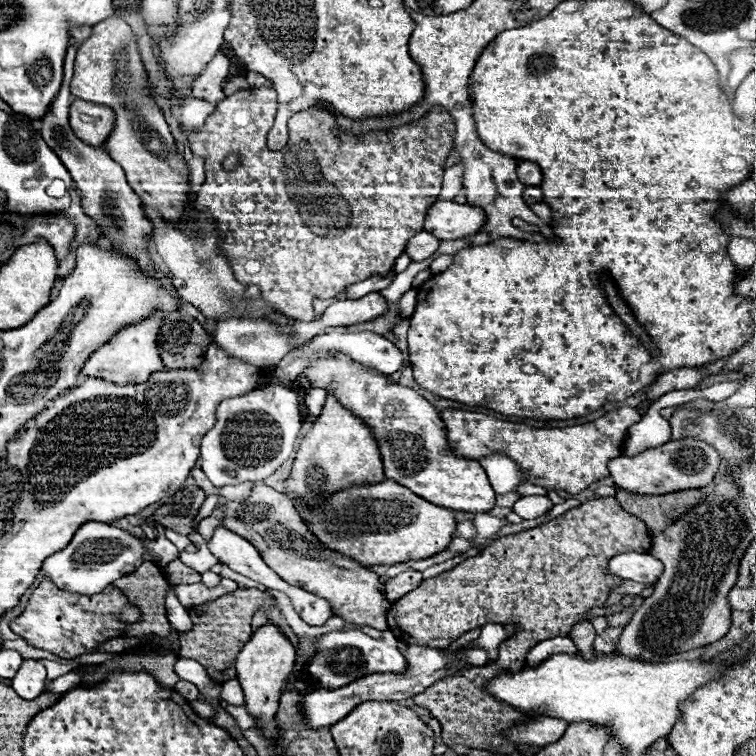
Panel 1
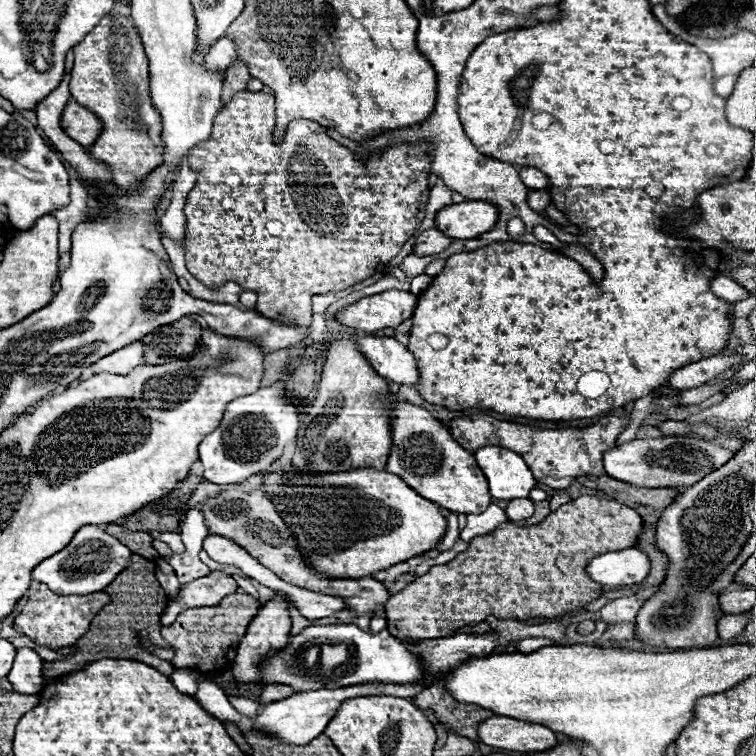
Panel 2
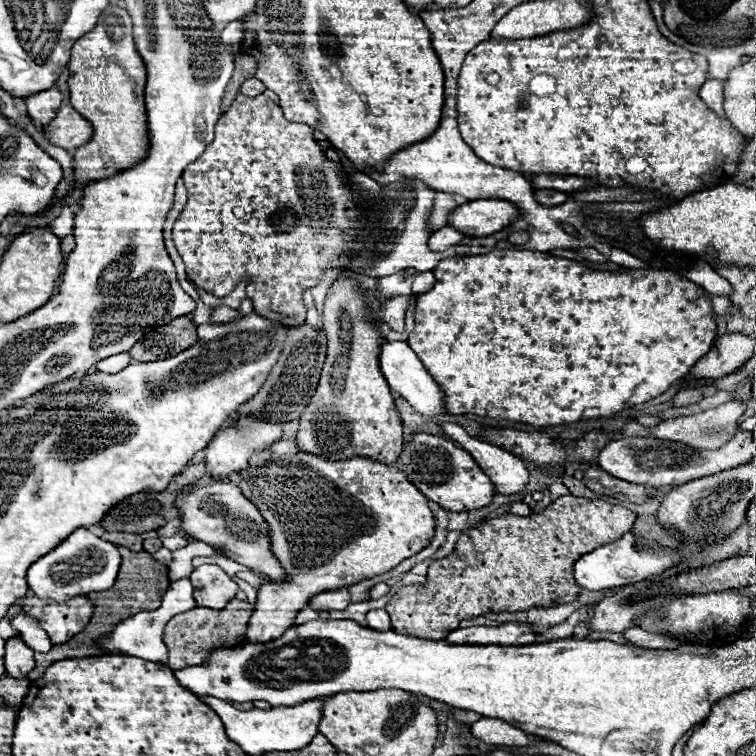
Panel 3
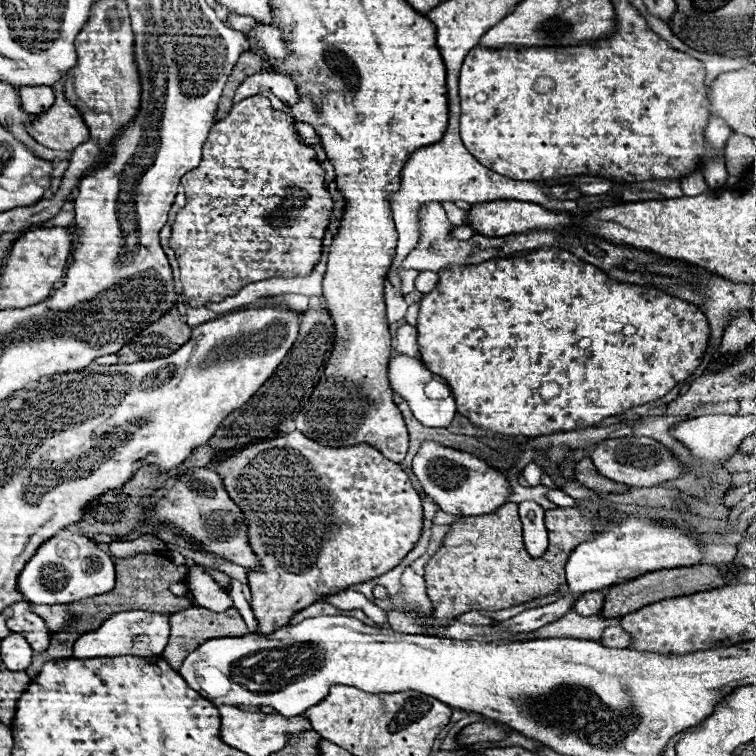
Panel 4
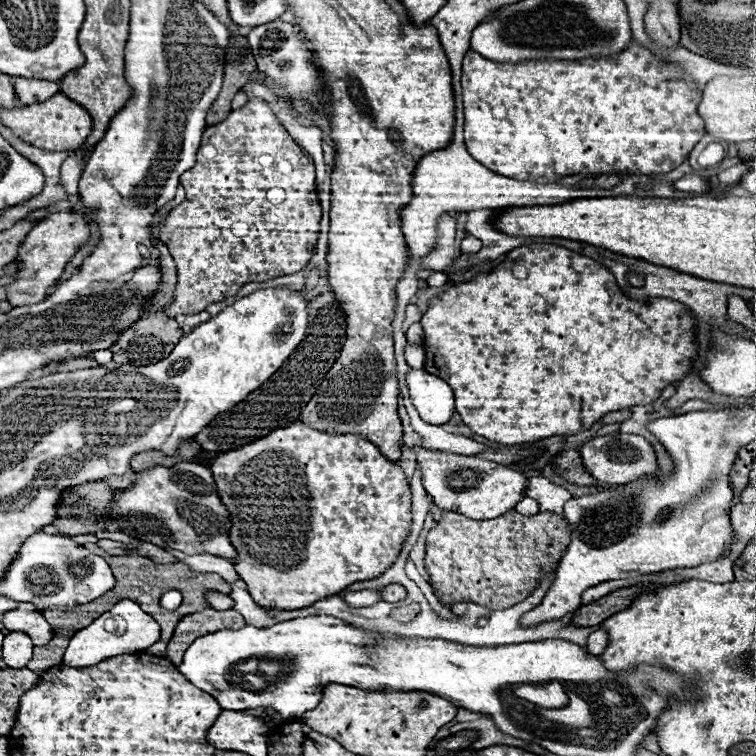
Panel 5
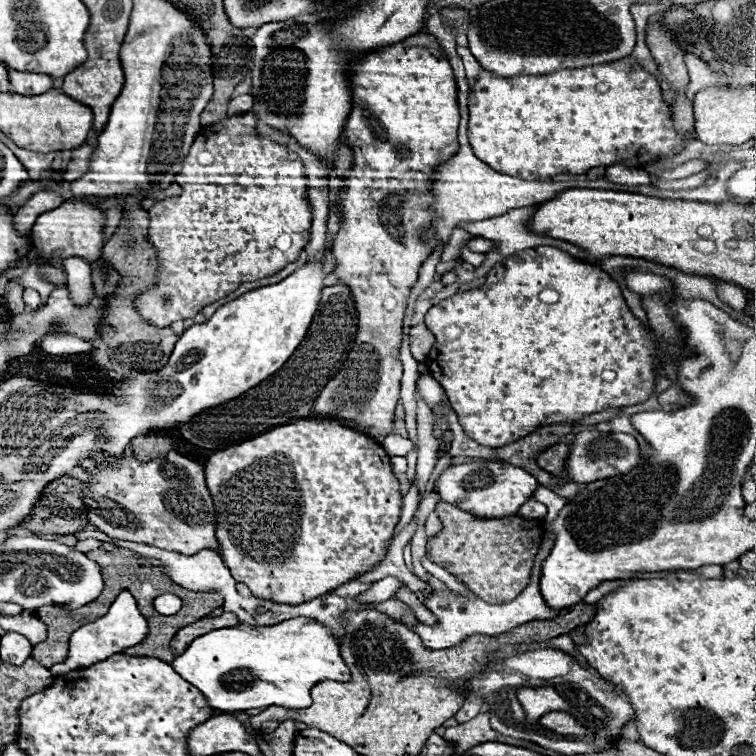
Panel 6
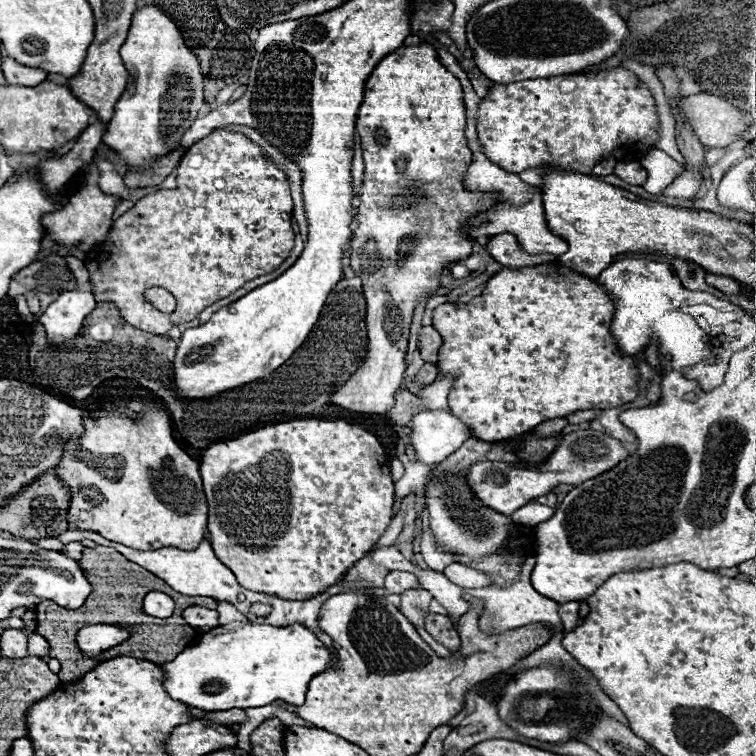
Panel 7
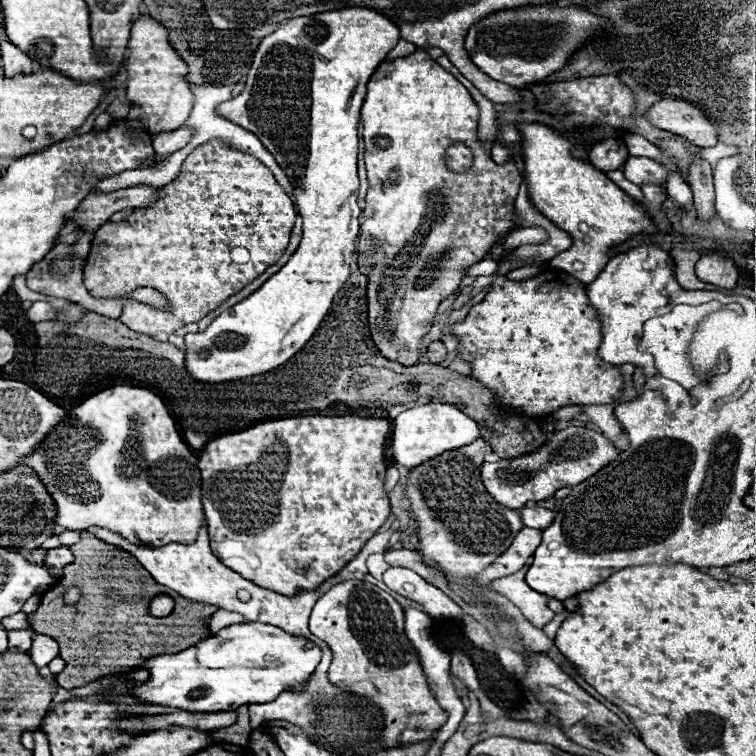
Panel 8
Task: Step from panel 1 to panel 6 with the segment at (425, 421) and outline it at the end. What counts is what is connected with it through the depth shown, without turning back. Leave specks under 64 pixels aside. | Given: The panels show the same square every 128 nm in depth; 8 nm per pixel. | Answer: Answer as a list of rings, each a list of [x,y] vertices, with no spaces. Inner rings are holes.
[[[470,462],[444,470],[436,482],[436,492],[440,492],[442,500],[482,518],[504,518],[514,516],[522,502],[528,502],[538,488],[538,480],[526,470],[506,464],[506,462]]]

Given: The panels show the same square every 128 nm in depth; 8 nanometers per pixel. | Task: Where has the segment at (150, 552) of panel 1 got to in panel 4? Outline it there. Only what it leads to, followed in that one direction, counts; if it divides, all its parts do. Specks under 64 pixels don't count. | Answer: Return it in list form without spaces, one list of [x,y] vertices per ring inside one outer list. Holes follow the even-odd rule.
[[[62,530],[56,536],[42,542],[36,554],[26,562],[20,572],[16,590],[30,604],[70,604],[82,598],[106,594],[114,588],[114,564],[108,554],[104,554],[94,540],[80,532]]]

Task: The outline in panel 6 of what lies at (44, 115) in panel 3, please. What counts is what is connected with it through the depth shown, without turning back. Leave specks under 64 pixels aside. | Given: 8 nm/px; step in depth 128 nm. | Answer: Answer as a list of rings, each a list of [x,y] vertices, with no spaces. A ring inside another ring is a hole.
[[[8,68],[8,80],[12,84],[12,90],[24,96],[42,94],[44,90],[52,88],[52,78],[48,74],[36,74],[36,72],[18,72],[14,68]]]

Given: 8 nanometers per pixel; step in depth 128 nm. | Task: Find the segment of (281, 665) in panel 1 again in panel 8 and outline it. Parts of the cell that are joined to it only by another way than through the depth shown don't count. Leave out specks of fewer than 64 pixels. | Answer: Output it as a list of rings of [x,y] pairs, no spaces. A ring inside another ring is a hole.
[[[298,416],[298,418],[282,418],[258,424],[254,428],[220,436],[208,442],[200,454],[200,472],[202,472],[202,504],[206,512],[206,526],[210,534],[210,546],[216,556],[242,578],[274,590],[278,594],[296,596],[302,590],[314,590],[326,578],[338,574],[346,562],[350,562],[360,548],[366,544],[368,538],[376,534],[376,530],[388,520],[390,516],[390,502],[382,490],[386,464],[384,464],[384,440],[390,432],[390,422],[384,418],[360,418],[360,416]]]

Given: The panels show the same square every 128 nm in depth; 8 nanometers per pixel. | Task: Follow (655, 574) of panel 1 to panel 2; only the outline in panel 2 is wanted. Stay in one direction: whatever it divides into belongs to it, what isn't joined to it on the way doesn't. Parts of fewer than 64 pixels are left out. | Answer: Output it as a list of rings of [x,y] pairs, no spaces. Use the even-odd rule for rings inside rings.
[[[626,548],[618,552],[606,552],[592,558],[586,566],[590,580],[600,586],[630,586],[642,584],[650,572],[650,560],[638,548]]]

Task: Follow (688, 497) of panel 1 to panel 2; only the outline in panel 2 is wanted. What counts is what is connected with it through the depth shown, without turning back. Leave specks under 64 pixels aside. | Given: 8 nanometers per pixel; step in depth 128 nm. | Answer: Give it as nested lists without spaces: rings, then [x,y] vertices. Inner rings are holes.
[[[606,474],[596,478],[596,486],[600,492],[636,510],[642,516],[642,520],[648,524],[656,524],[664,506],[670,506],[672,500],[680,494],[674,488],[638,488],[638,486],[614,480]]]

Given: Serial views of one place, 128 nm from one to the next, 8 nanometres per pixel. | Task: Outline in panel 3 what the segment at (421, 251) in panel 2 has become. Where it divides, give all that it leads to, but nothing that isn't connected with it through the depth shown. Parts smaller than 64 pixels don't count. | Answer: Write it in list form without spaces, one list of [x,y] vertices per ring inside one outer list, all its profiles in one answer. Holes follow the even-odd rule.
[[[444,226],[430,236],[430,248],[432,250],[446,250],[446,248],[458,244],[462,238],[464,238],[464,234],[460,234],[460,230]]]

